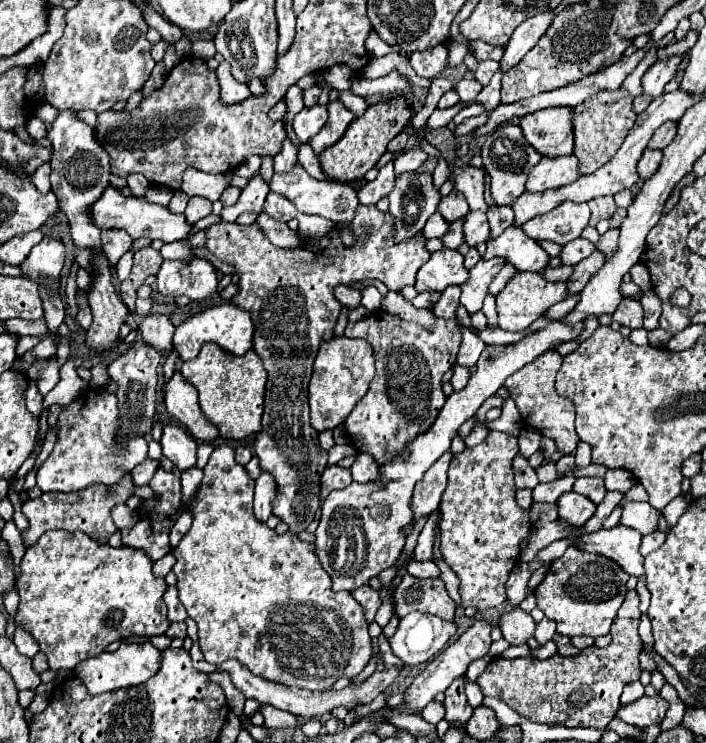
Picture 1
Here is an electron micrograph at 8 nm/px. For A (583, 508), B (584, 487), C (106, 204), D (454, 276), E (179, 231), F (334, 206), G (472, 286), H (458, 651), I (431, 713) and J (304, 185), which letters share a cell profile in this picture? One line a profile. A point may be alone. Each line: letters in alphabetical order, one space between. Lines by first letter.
A
B
C E
D
F J
G
H
I

